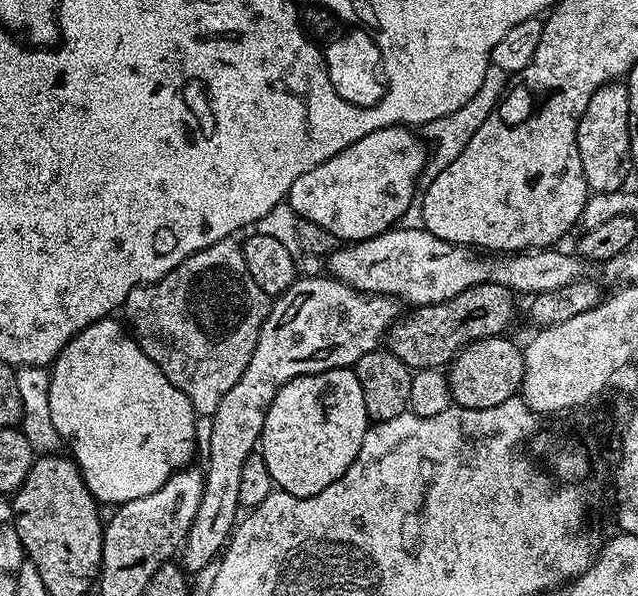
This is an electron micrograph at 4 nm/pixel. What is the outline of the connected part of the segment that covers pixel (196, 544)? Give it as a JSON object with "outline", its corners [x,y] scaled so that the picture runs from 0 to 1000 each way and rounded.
{"outline":[[[466,466],[464,475],[455,478],[455,485],[448,485],[448,492],[437,495],[422,513],[420,530],[398,579],[398,592],[392,592],[392,612],[386,612],[367,653],[361,653],[361,659],[348,666],[342,686],[329,698],[332,718],[326,723],[326,784],[318,785],[317,847],[310,847],[304,881],[298,881],[295,899],[279,926],[281,943],[290,960],[306,961],[334,945],[364,903],[364,893],[373,876],[370,857],[378,856],[373,820],[379,802],[379,780],[386,767],[392,767],[403,755],[423,673],[436,666],[436,653],[442,653],[442,646],[448,646],[461,633],[505,626],[525,616],[552,616],[561,599],[591,587],[603,574],[610,552],[629,527],[629,510],[611,495],[574,495],[524,466],[506,466]]]}

